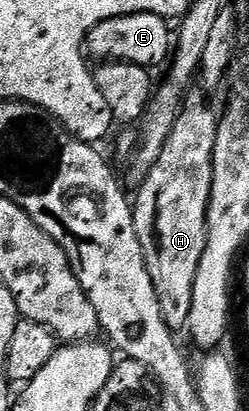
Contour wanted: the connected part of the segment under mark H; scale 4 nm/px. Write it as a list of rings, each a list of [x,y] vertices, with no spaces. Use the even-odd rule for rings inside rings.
[[[201,87],[190,88],[186,93],[175,125],[171,127],[171,135],[167,135],[167,143],[163,143],[163,151],[148,175],[140,182],[137,198],[132,198],[133,218],[135,219],[135,235],[139,235],[139,247],[143,247],[143,259],[147,263],[147,275],[151,275],[151,283],[155,287],[155,299],[159,299],[159,311],[174,331],[184,330],[191,315],[191,291],[195,287],[195,271],[199,267],[199,259],[203,259],[205,250],[205,224],[209,210],[209,192],[213,186],[213,152],[217,138],[218,110],[209,106],[206,90]]]

